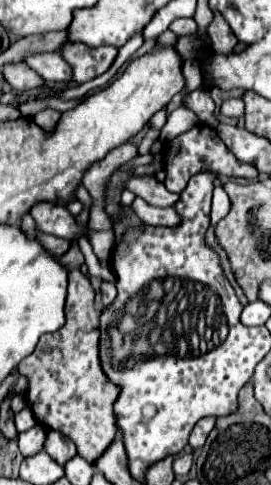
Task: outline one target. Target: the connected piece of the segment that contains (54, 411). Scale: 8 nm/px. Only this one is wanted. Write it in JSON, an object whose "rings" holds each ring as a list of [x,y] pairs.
{"rings":[[[71,240],[71,248],[63,256],[57,256],[57,260],[69,274],[67,322],[59,332],[39,338],[35,352],[27,356],[17,370],[21,376],[29,378],[27,402],[31,402],[37,422],[69,436],[77,446],[77,454],[87,462],[95,462],[115,438],[115,416],[111,412],[111,402],[115,402],[119,388],[107,382],[103,370],[99,368],[99,332],[95,332],[99,326],[99,310],[93,306],[95,292],[89,278],[81,272],[85,260],[77,242]]]}

